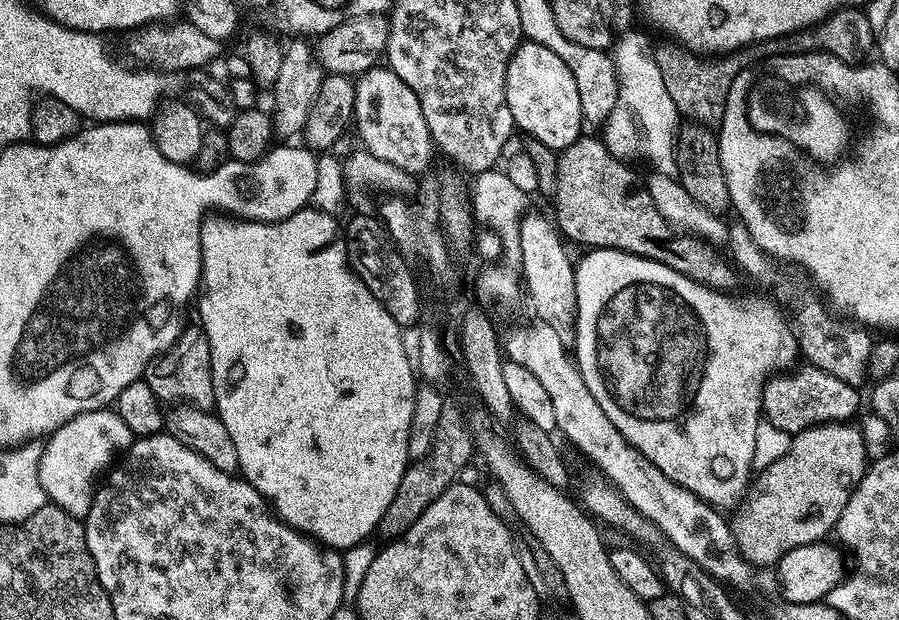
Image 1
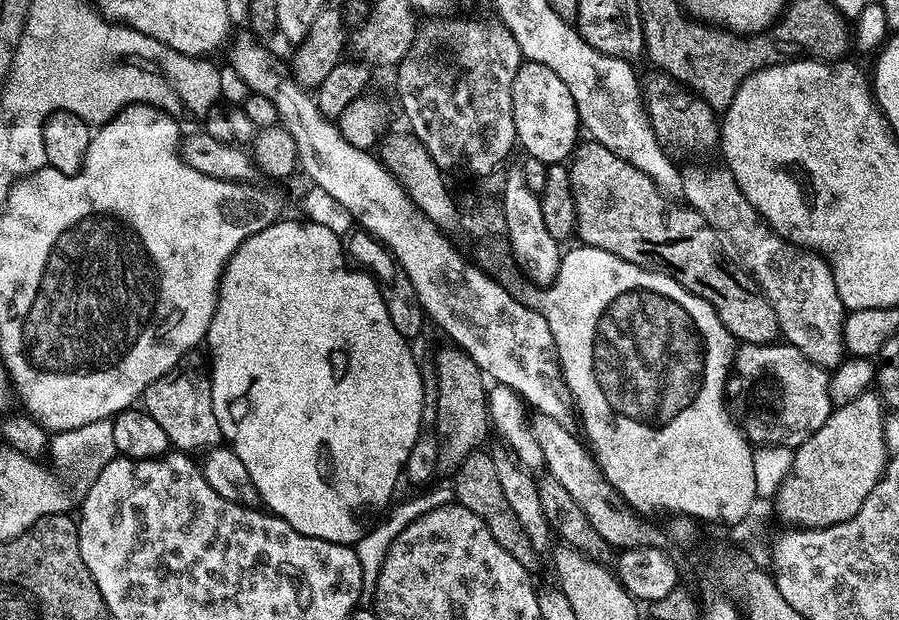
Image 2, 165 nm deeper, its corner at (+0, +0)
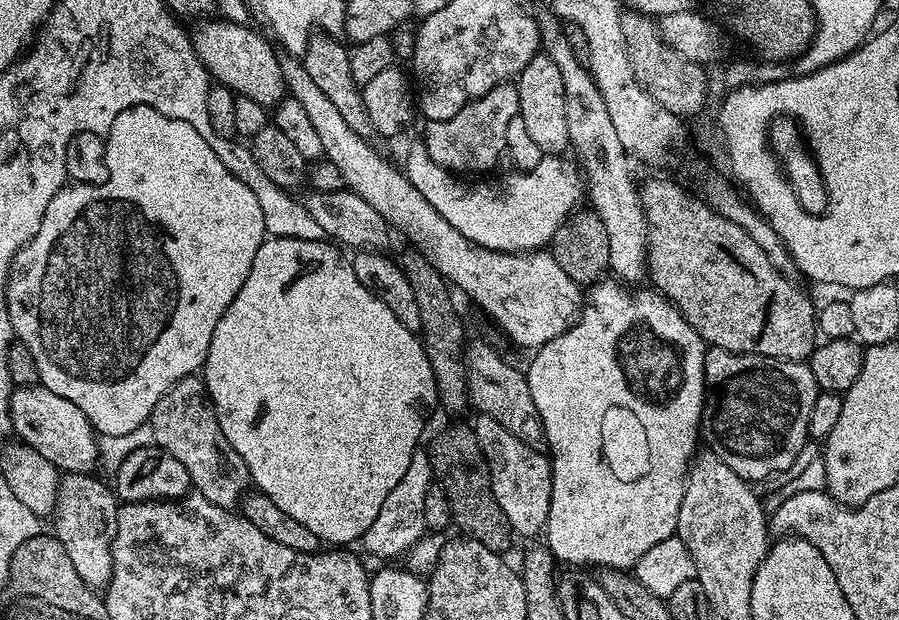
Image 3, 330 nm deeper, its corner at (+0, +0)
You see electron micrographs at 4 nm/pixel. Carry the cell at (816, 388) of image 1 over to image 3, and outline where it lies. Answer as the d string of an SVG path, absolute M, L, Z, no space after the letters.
M709 347L704 353L704 386L706 389L706 399L704 402L704 413L700 415L700 433L703 443L711 451L716 453L716 457L727 466L734 470L742 479L749 482L764 480L767 476L776 476L779 472L787 473L792 467L794 458L798 458L798 450L809 443L808 423L810 422L810 412L814 407L814 402L818 395L818 387L815 378L807 363L798 360L775 360L769 356L744 356L741 352L727 352L721 348Z

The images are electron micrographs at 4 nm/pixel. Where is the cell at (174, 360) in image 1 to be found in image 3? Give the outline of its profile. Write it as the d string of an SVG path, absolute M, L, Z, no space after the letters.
M199 375L182 378L170 390L166 390L166 394L162 394L154 406L150 423L154 430L155 447L166 450L166 454L174 454L174 458L186 466L192 488L199 495L214 502L214 506L229 510L239 505L250 488L248 467L246 462L242 462L238 450L226 442L226 434L222 434L222 426L208 399L208 390Z

